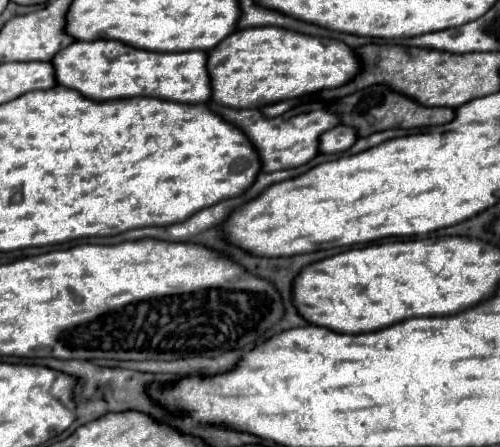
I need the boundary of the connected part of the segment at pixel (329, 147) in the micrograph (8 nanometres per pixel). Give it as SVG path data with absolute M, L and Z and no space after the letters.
M336 126L328 132L324 132L320 136L320 142L318 142L318 150L322 154L338 154L338 152L344 152L348 150L354 142L356 142L356 132L354 128L346 128L346 126Z

